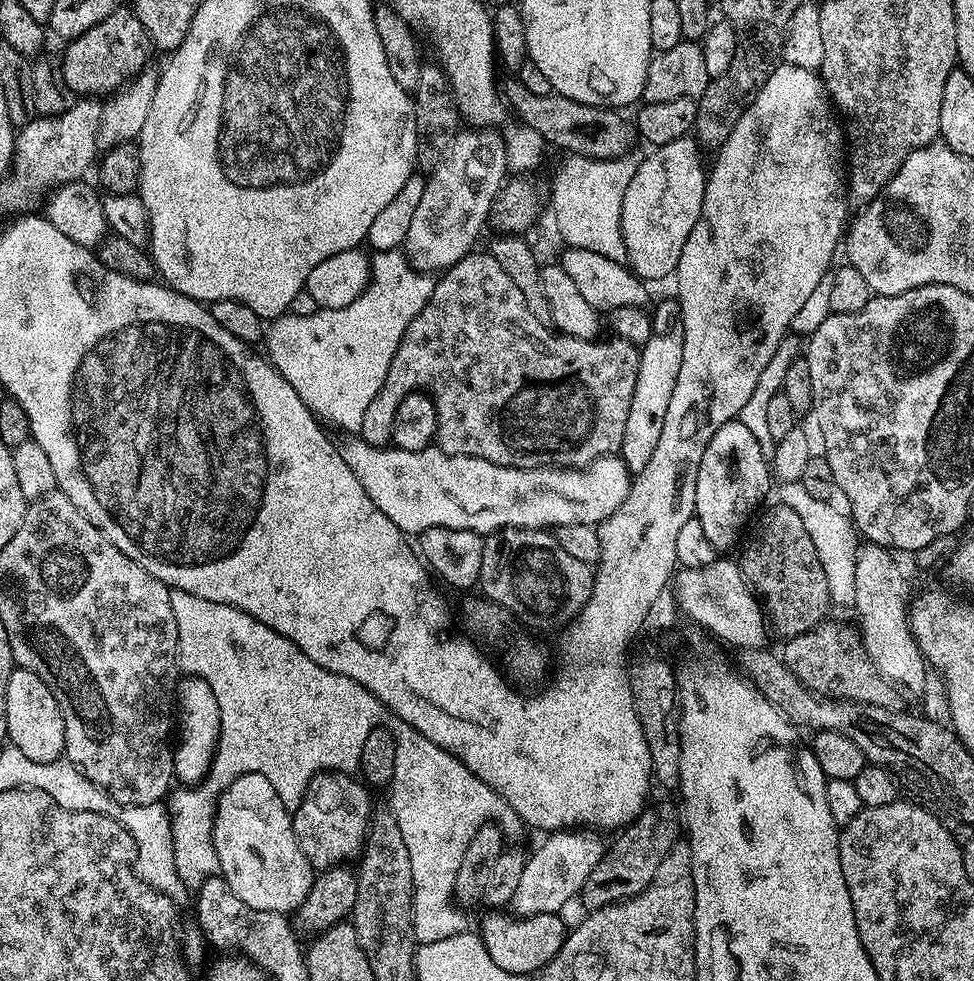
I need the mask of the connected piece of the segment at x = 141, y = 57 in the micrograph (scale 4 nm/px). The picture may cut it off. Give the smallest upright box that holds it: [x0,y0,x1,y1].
[62,6,150,98]

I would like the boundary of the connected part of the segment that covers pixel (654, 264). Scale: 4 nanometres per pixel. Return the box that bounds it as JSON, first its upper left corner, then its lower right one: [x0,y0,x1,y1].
[622,135,708,282]

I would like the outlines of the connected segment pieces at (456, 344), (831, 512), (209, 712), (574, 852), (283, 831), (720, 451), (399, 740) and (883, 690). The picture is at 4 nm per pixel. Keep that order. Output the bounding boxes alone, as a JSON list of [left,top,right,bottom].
[[359,250,640,468],[779,482,858,606],[172,676,220,786],[511,830,603,917],[212,774,314,914],[695,418,774,553],[386,718,522,944],[783,622,901,711]]

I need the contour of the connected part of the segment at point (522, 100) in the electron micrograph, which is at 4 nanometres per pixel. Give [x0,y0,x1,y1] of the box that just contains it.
[502,78,638,160]

